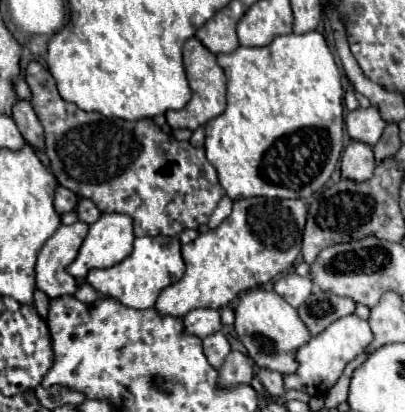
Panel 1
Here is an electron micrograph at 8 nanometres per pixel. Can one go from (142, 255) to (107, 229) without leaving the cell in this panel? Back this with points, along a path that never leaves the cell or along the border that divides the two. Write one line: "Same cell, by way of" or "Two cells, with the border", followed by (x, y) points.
Two cells, with the border (85, 279), (92, 269), (113, 267), (126, 259), (128, 255), (131, 255), (135, 238)

